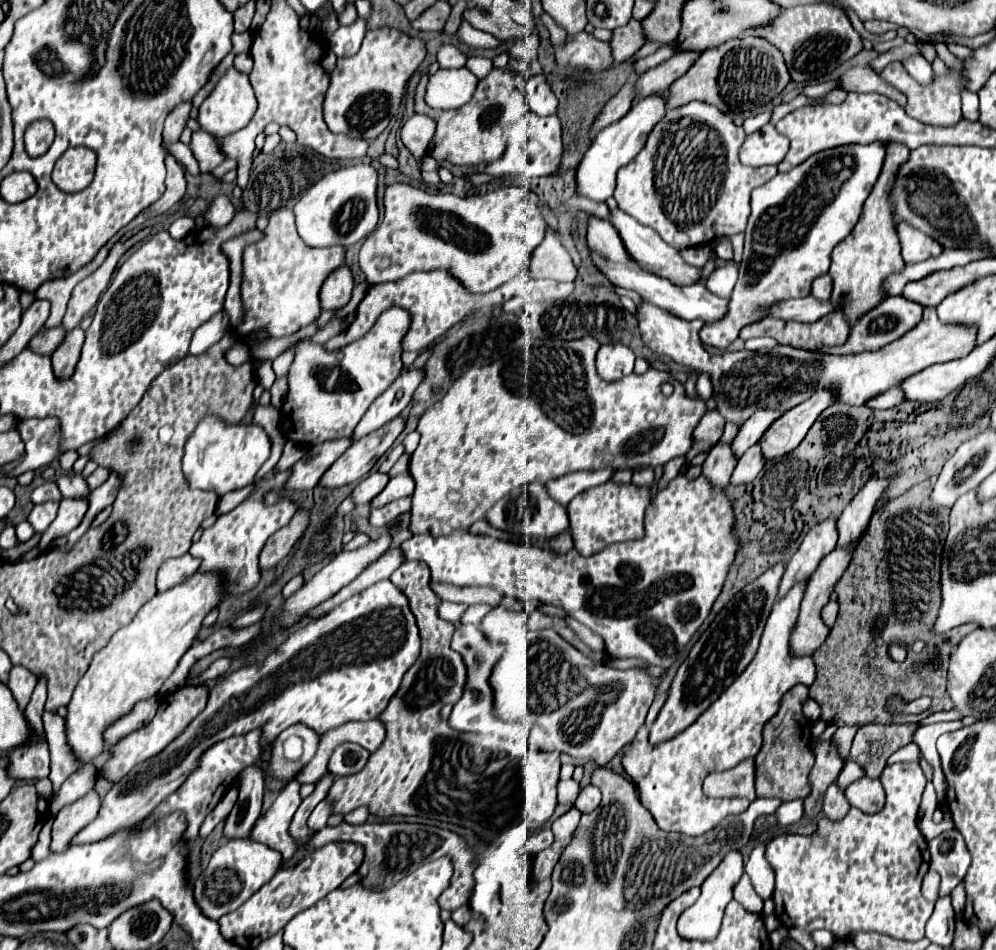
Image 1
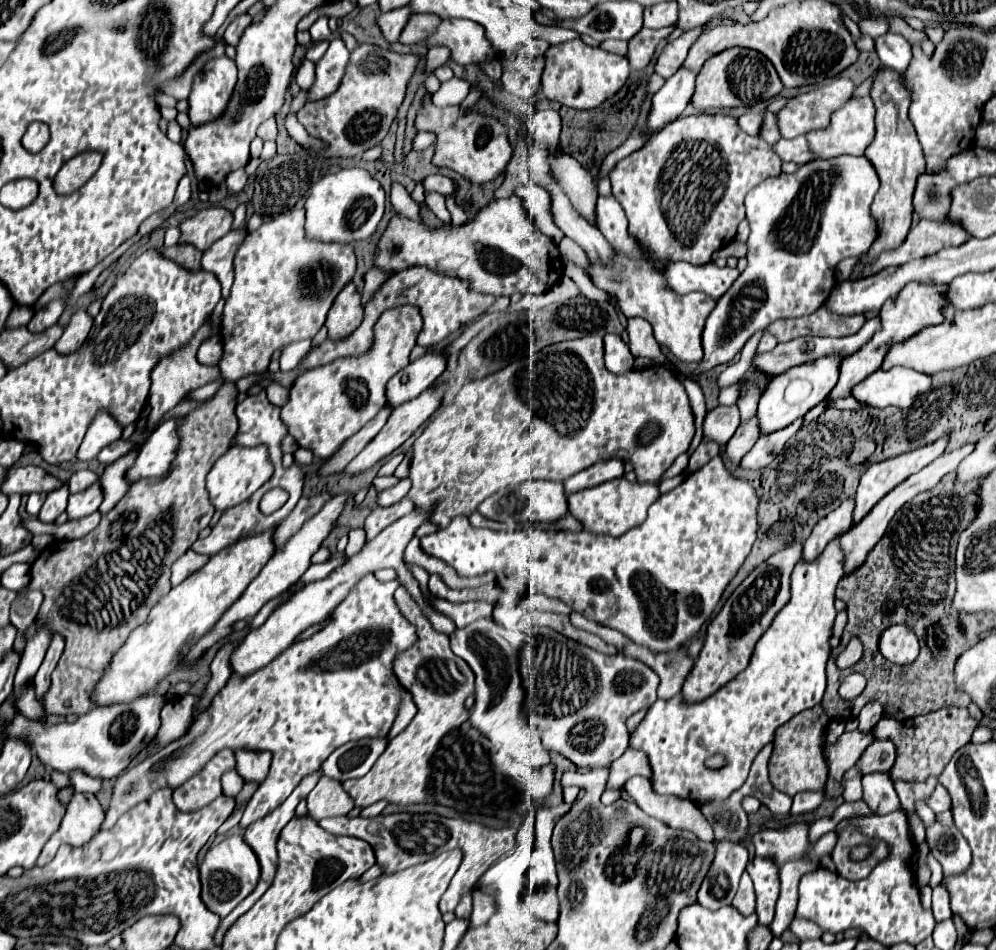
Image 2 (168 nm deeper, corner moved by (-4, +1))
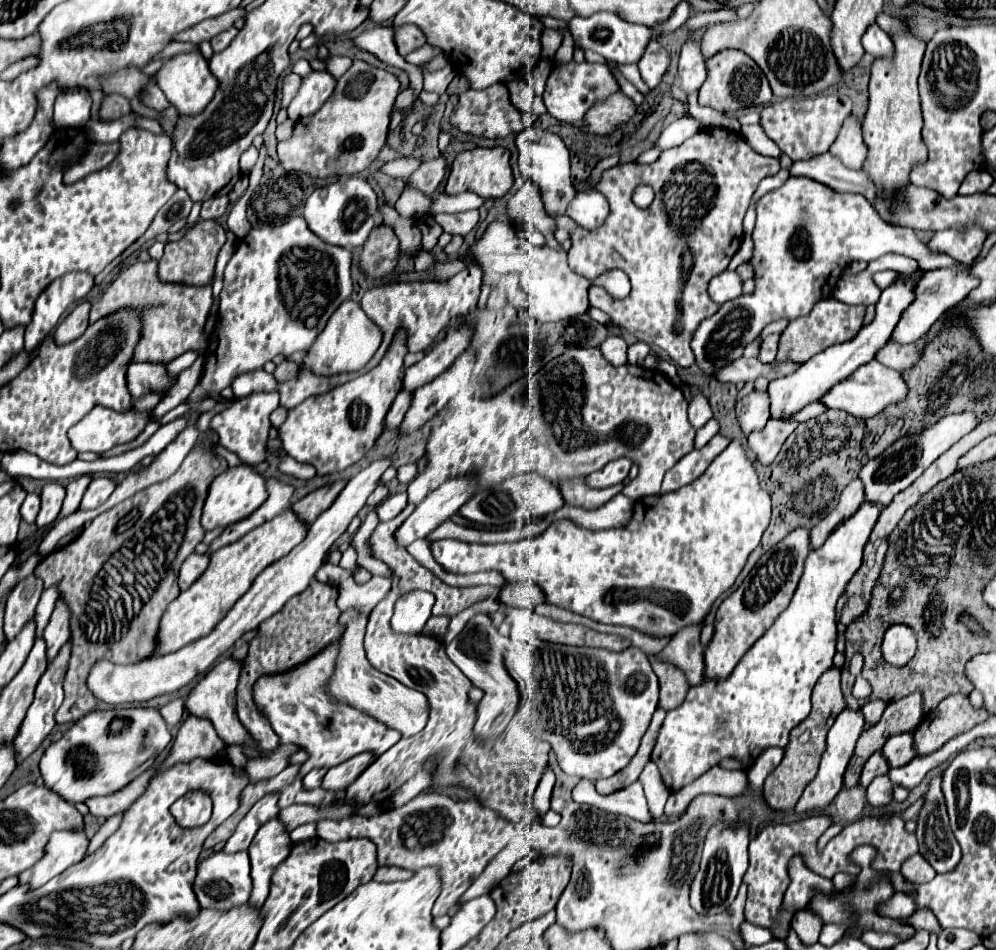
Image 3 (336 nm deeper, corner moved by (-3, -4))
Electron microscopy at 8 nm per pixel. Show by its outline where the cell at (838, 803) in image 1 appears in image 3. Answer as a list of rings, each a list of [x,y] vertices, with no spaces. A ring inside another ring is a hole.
[[[877,751],[877,753],[873,753],[873,755],[867,759],[859,783],[861,783],[863,787],[867,787],[867,785],[873,781],[873,777],[877,777],[877,775],[887,775],[887,773],[889,773],[889,763],[887,763],[887,759],[883,757],[883,751]]]

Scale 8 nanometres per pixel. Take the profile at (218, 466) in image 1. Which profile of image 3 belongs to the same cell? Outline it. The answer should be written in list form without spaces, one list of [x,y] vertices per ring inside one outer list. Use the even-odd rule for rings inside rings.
[[[249,465],[227,469],[209,487],[209,495],[207,495],[207,501],[203,507],[201,525],[205,531],[211,531],[215,527],[229,527],[239,519],[247,519],[259,505],[263,505],[267,495],[269,493],[267,493],[263,477],[257,471],[253,471]]]

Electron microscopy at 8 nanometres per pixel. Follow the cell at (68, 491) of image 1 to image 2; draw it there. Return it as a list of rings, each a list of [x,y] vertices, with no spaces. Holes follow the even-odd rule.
[[[24,466],[24,468],[10,468],[2,492],[4,494],[32,494],[32,492],[52,492],[64,486],[60,478],[44,472],[38,466]]]

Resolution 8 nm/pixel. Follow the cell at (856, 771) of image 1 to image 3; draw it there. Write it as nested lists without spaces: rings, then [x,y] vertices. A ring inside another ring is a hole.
[[[913,731],[899,733],[899,735],[891,737],[883,745],[883,753],[889,759],[889,765],[891,767],[903,767],[903,765],[907,765],[917,755],[915,741],[913,741]]]

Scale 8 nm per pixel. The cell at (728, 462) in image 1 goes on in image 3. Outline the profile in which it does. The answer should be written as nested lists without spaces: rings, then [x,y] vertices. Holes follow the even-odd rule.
[[[753,391],[747,397],[737,401],[737,419],[745,435],[759,431],[769,421],[769,397],[767,391]]]

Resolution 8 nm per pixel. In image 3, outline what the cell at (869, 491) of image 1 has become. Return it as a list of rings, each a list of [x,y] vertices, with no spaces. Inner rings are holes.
[[[955,413],[955,415],[947,415],[943,417],[943,421],[937,421],[935,425],[923,429],[921,433],[913,433],[907,437],[899,437],[899,441],[895,441],[891,447],[887,447],[879,457],[871,459],[865,463],[865,467],[859,473],[859,479],[865,485],[865,499],[873,501],[873,503],[883,503],[889,505],[891,499],[907,489],[919,475],[923,475],[923,471],[939,457],[943,455],[949,447],[953,447],[963,435],[967,435],[969,431],[973,431],[979,425],[979,419],[973,413]]]

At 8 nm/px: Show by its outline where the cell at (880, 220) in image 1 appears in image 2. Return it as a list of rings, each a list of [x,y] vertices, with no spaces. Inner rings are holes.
[[[892,68],[880,70],[874,78],[870,96],[874,98],[876,104],[876,138],[868,146],[864,156],[874,164],[880,178],[880,190],[872,202],[872,216],[878,226],[878,236],[872,242],[872,248],[862,258],[858,258],[858,264],[854,266],[850,280],[858,280],[868,262],[876,260],[886,250],[896,250],[906,240],[912,222],[914,184],[918,174],[924,170],[924,154],[916,138],[916,130],[912,128],[912,122],[908,118],[910,92],[904,88],[900,74]]]

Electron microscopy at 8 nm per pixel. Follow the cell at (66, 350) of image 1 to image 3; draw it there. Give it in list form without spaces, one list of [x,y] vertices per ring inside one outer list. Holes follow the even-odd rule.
[[[83,301],[79,303],[67,317],[65,321],[57,327],[55,331],[55,343],[65,345],[75,341],[75,337],[81,337],[89,325],[89,311],[91,311],[91,303]]]

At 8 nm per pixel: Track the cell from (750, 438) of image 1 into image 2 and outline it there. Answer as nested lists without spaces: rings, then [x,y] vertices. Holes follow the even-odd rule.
[[[826,356],[826,358],[818,358],[814,362],[806,362],[806,364],[800,364],[796,368],[790,368],[788,372],[776,376],[768,384],[768,388],[764,390],[764,394],[760,396],[760,402],[758,402],[758,414],[756,416],[758,416],[760,434],[770,434],[770,432],[786,428],[796,418],[802,418],[818,402],[822,402],[828,396],[828,392],[834,388],[834,384],[838,382],[840,360],[842,358]]]

